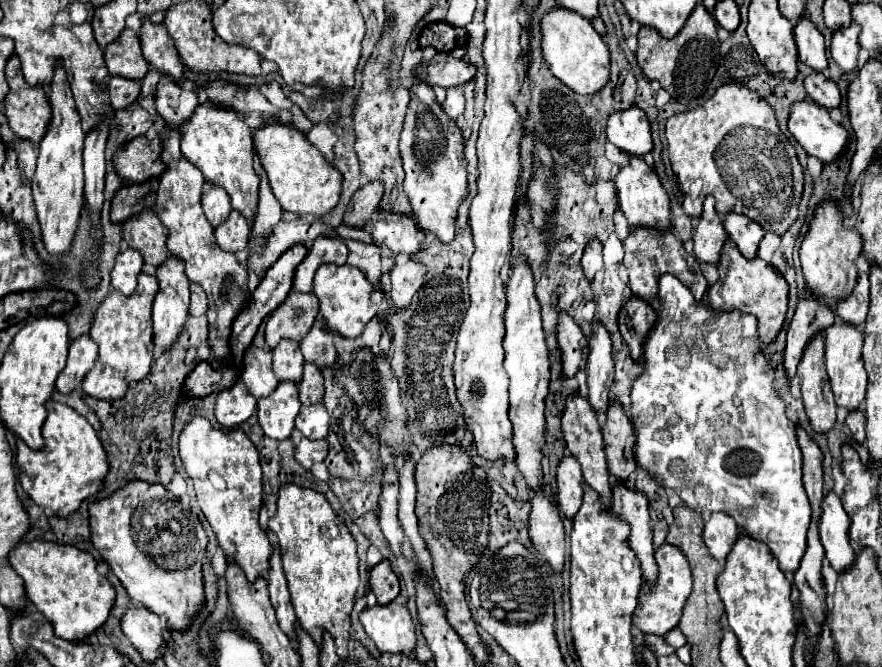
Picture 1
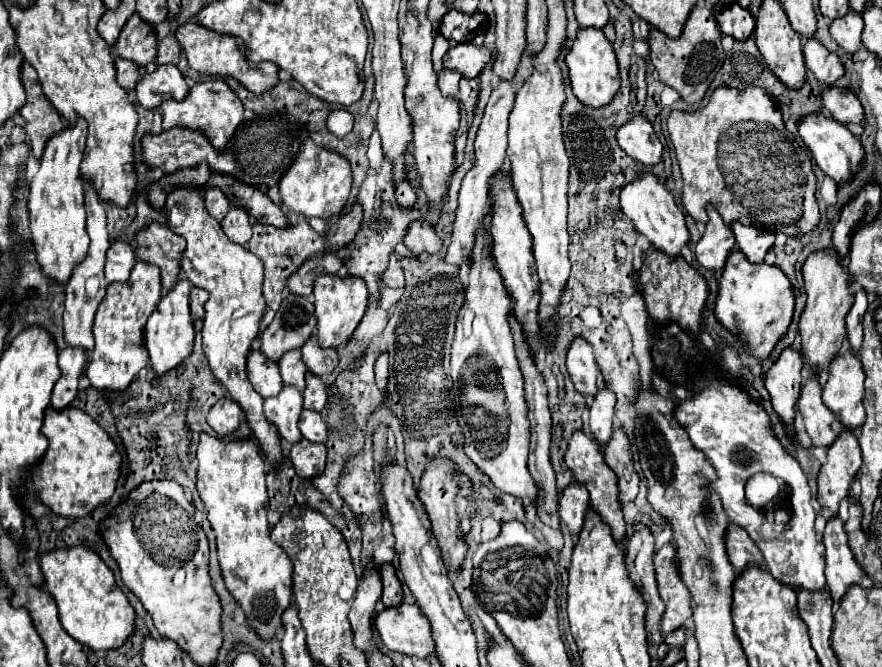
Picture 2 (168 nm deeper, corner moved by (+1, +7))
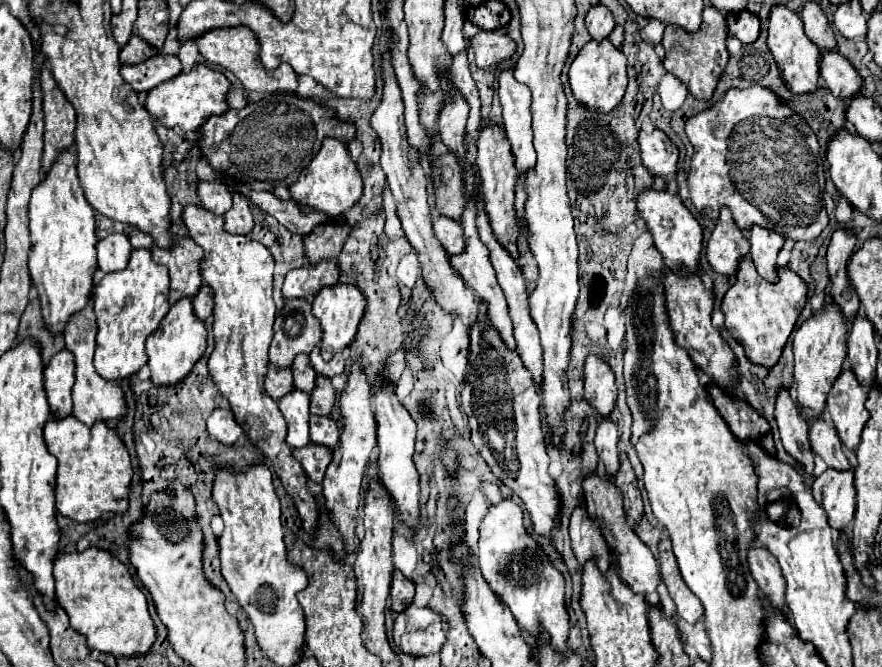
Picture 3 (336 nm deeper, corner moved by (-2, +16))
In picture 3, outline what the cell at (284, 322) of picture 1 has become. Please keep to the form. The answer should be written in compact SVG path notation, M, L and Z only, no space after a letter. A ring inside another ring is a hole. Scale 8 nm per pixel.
M288 298L280 316L274 322L274 338L268 350L270 364L284 368L290 366L294 356L310 352L320 346L322 328L312 314L310 298Z

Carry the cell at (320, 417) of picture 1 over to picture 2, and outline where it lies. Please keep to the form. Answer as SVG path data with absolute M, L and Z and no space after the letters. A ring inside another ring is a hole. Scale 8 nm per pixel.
M303 411L301 413L301 419L299 419L299 429L303 433L305 439L313 441L313 443L325 443L329 433L327 433L327 425L321 417L321 413L315 413L315 411Z

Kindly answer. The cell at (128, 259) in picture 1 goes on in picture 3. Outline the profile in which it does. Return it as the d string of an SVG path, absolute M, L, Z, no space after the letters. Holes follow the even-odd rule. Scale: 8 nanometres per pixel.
M110 234L102 238L96 244L96 250L98 250L98 268L106 274L126 268L132 254L132 246L126 234Z

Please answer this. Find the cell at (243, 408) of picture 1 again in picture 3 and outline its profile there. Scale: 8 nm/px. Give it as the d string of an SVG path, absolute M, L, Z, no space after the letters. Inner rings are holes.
M216 408L208 418L208 432L224 444L234 444L244 430L230 408Z

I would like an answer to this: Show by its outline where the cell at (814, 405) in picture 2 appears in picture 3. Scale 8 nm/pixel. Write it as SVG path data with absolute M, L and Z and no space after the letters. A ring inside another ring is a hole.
M824 418L810 420L810 444L812 450L820 454L828 466L838 470L850 466L836 428L832 428Z

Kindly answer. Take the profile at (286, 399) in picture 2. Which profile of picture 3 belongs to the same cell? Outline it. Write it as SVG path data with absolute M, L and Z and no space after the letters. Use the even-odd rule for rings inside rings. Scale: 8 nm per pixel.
M292 390L278 400L278 410L288 422L288 444L292 448L302 448L310 442L308 438L308 394L302 390Z

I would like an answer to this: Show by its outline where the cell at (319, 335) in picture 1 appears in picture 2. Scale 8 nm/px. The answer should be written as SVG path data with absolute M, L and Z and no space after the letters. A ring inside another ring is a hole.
M311 337L305 345L303 345L303 361L307 365L307 369L317 375L317 377L325 377L329 373L335 371L339 359L337 359L337 351L335 349L321 349L317 339Z

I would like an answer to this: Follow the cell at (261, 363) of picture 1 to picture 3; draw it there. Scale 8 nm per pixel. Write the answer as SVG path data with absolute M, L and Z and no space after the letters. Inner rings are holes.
M270 364L270 366L268 366L268 372L266 372L264 388L266 388L266 392L268 392L274 400L280 400L286 392L290 392L290 390L294 388L290 368L276 368L276 366Z

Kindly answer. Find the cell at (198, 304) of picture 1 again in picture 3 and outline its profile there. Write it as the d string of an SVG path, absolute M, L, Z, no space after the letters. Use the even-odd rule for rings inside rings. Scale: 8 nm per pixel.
M202 284L202 288L194 294L192 302L194 302L196 316L200 320L206 320L212 314L212 288L208 284Z

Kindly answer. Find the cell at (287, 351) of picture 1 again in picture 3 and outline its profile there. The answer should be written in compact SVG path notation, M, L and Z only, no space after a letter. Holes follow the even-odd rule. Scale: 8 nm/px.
M298 354L292 362L292 374L294 374L294 386L298 390L310 392L314 388L314 380L316 380L316 372L314 368L310 368L310 360L308 354Z

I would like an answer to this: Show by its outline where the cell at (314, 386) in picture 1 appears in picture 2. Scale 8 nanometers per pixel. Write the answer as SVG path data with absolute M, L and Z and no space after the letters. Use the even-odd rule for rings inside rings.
M307 373L307 389L303 391L303 399L305 399L305 409L311 409L311 411L323 411L325 409L327 387L325 387L321 377Z

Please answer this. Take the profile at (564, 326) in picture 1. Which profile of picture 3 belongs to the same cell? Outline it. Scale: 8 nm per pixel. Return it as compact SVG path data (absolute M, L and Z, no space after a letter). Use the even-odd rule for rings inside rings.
M586 356L584 362L584 398L600 412L608 416L614 410L616 384L614 372L600 356Z

